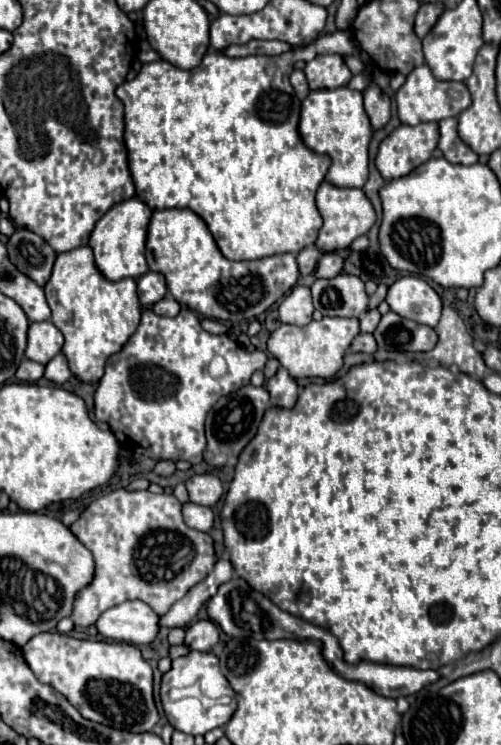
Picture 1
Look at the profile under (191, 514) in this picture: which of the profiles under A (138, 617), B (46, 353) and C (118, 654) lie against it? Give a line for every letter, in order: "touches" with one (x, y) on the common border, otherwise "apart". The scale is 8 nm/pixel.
A: apart
B: apart
C: apart

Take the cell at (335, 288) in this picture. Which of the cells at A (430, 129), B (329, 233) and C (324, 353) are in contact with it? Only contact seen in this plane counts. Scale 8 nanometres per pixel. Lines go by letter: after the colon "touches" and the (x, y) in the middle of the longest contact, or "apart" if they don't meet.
A: apart
B: apart
C: touches (341, 316)

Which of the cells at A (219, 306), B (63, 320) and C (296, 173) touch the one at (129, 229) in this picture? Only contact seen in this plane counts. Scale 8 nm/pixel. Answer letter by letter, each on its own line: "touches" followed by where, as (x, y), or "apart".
A: touches (146, 241)
B: touches (103, 273)
C: touches (144, 202)

